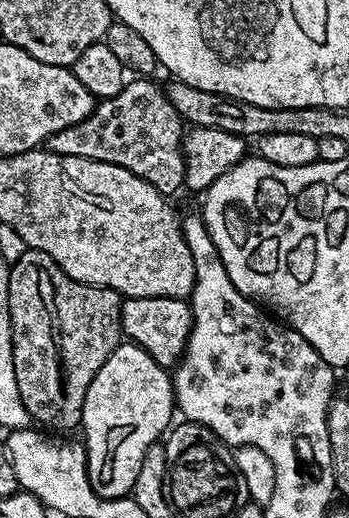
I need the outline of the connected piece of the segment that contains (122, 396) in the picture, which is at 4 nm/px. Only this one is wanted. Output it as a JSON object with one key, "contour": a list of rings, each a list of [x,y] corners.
{"contour":[[[121,342],[120,346],[114,349],[114,353],[106,357],[106,365],[98,369],[94,381],[90,381],[90,389],[86,389],[84,402],[82,442],[88,452],[90,485],[94,493],[98,493],[98,497],[122,499],[131,492],[138,477],[138,469],[142,469],[142,457],[146,457],[146,449],[150,449],[150,445],[169,430],[173,422],[172,411],[174,415],[172,375],[158,366],[150,353],[146,353],[146,349],[142,349],[137,343]]]}

